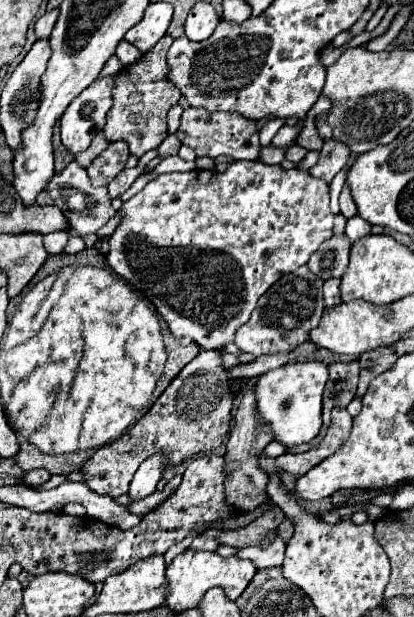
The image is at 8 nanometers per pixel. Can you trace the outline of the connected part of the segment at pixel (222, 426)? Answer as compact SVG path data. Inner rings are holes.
M200 350L200 354L182 368L168 384L154 406L116 442L96 450L84 464L82 474L90 490L118 498L128 492L130 480L142 460L162 450L168 454L168 466L190 458L196 452L216 450L230 432L232 392L228 374L222 368L222 354L216 350Z

